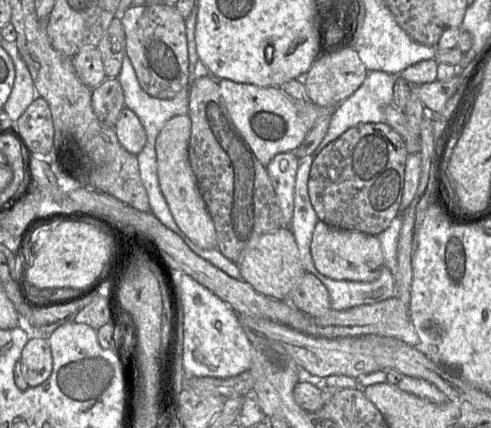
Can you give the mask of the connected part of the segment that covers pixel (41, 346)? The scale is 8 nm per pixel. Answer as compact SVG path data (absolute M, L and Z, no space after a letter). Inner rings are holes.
M30 338L24 346L20 362L29 387L46 381L52 373L53 359L48 339Z

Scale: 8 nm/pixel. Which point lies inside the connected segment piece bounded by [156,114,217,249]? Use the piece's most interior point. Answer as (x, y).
(178, 184)

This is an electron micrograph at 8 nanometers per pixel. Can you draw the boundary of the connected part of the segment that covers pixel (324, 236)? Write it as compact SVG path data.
M320 220L313 232L310 251L316 269L336 280L371 282L379 277L384 266L384 254L377 235L335 228Z

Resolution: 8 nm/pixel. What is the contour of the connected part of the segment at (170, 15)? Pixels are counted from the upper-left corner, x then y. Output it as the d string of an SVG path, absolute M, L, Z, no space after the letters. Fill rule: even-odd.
M165 3L130 6L122 17L126 34L126 52L129 56L141 88L150 96L170 99L188 87L189 60L186 34L186 20L175 5Z

